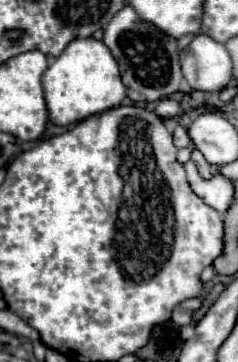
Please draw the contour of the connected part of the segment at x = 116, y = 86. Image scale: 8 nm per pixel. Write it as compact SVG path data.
M74 38L44 72L42 88L50 120L58 126L68 126L92 114L116 108L126 98L116 60L108 46L96 38Z

